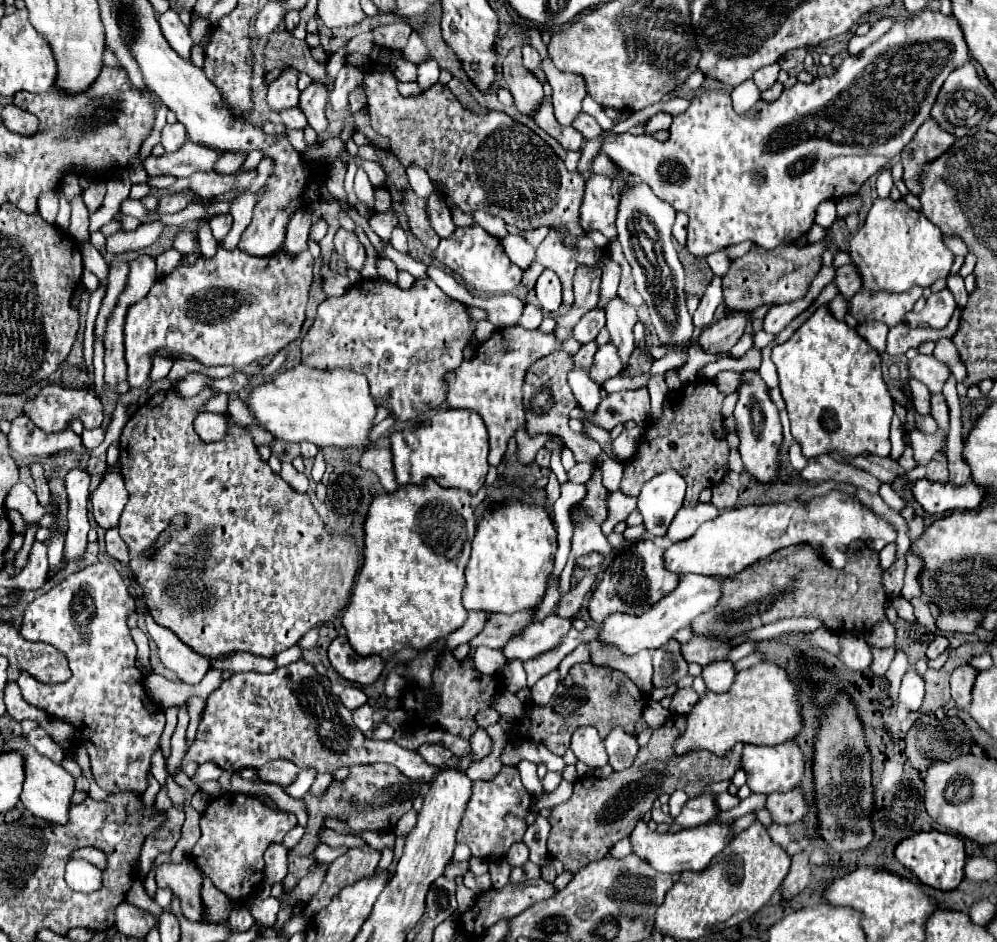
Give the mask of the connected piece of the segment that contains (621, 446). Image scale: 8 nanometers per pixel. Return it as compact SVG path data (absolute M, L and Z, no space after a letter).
M636 426L632 430L624 430L614 442L612 442L612 456L614 458L622 458L622 460L628 460L634 452L636 452L636 446L638 446L638 440L642 436L642 428Z

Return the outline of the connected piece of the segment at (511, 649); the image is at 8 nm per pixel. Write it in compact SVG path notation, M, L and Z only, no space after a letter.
M550 614L544 622L536 622L526 626L516 638L510 638L502 648L502 654L508 662L512 660L530 660L548 652L560 644L560 638L570 630L570 620L564 620L556 614Z

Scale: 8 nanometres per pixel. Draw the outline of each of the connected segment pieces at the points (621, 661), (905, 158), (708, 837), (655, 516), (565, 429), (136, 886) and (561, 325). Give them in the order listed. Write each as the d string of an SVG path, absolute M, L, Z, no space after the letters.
M590 644L592 648L592 662L604 664L616 670L622 670L644 694L652 690L652 656L648 650L638 652L634 656L622 656L620 652L602 650L598 644Z
M932 118L920 126L914 140L902 150L902 180L910 194L918 196L922 192L922 170L926 162L932 162L934 158L938 158L938 154L944 154L954 144L954 140L956 138L942 130Z
M640 820L630 834L630 842L632 842L632 852L638 858L642 858L644 862L648 862L654 870L664 872L664 874L676 874L676 872L686 872L686 870L704 870L710 864L710 860L718 852L722 852L726 848L726 844L732 840L730 830L732 830L732 826L708 822L708 824L702 824L696 828L660 834L656 830L652 832L648 828L648 824Z
M676 470L654 476L638 494L636 508L644 518L644 528L652 536L664 536L672 518L682 508L686 482Z
M554 352L530 366L524 380L524 412L526 412L526 432L528 436L536 434L558 434L566 446L572 450L576 462L596 462L602 448L596 442L590 442L584 434L574 434L568 426L568 414L576 408L574 394L570 390L566 374L572 368L572 358L566 352Z
M137 879L132 883L130 892L127 892L126 900L156 917L162 913L162 909L158 906L151 907L151 902L155 901L146 894L142 883Z
M580 266L576 269L573 278L576 300L564 316L556 318L557 326L554 334L557 340L570 338L570 326L574 326L582 318L582 314L597 307L600 300L600 276L602 276L600 266Z

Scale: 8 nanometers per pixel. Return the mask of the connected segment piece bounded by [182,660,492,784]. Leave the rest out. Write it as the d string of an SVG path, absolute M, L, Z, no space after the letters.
M298 660L272 674L242 672L224 680L222 686L208 696L196 740L182 764L214 762L224 770L242 770L286 758L298 768L314 768L316 772L332 774L342 766L386 762L408 778L430 784L438 770L446 770L446 766L452 764L466 770L472 762L488 756L490 746L490 736L486 730L478 728L476 734L470 736L468 756L452 756L452 760L442 766L430 766L418 752L404 750L392 740L368 740L354 726L350 710L330 690L330 680L320 676L306 660Z

